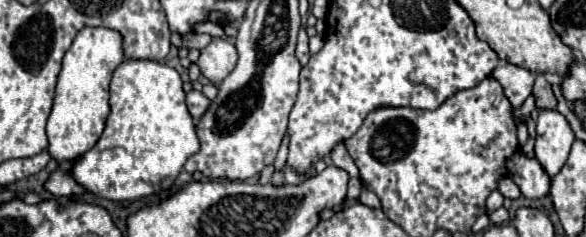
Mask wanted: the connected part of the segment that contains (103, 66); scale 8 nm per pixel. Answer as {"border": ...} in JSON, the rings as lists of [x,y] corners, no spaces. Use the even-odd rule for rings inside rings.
{"border":[[[85,27],[75,37],[71,49],[63,57],[63,69],[57,79],[55,101],[47,121],[49,155],[57,163],[73,163],[81,159],[103,135],[109,115],[109,83],[113,71],[123,63],[121,35],[103,27]]]}

